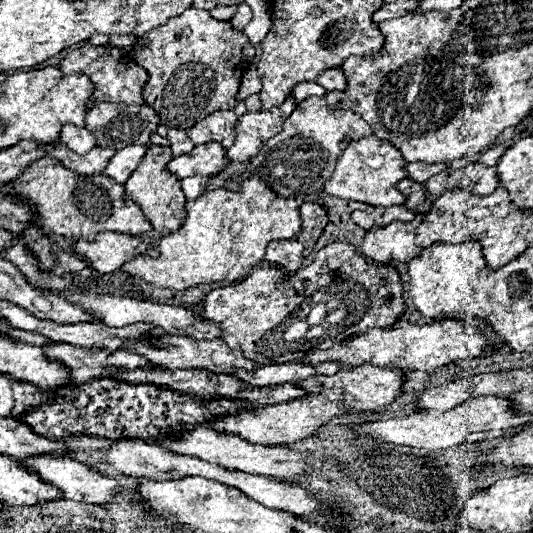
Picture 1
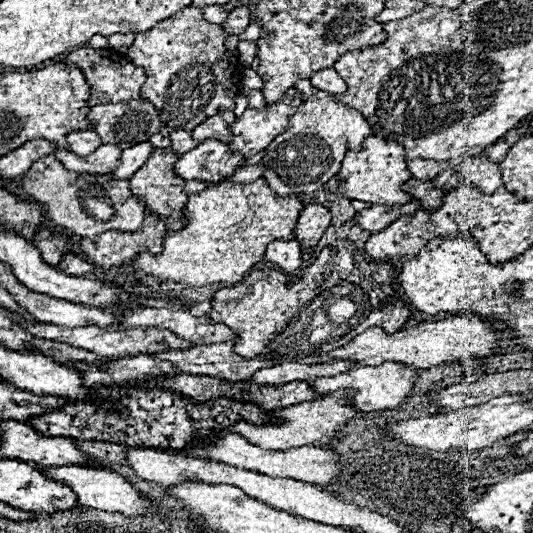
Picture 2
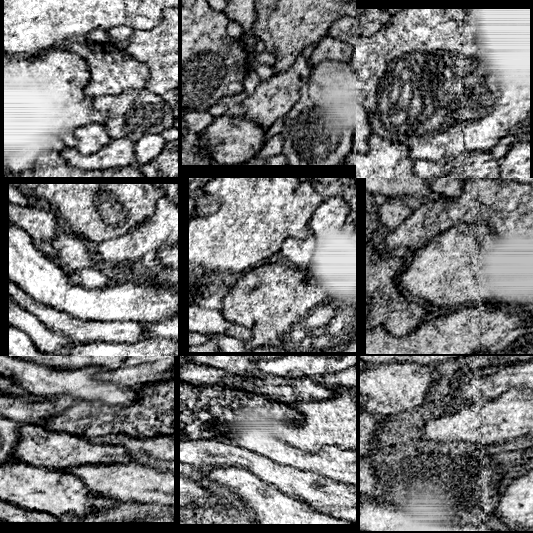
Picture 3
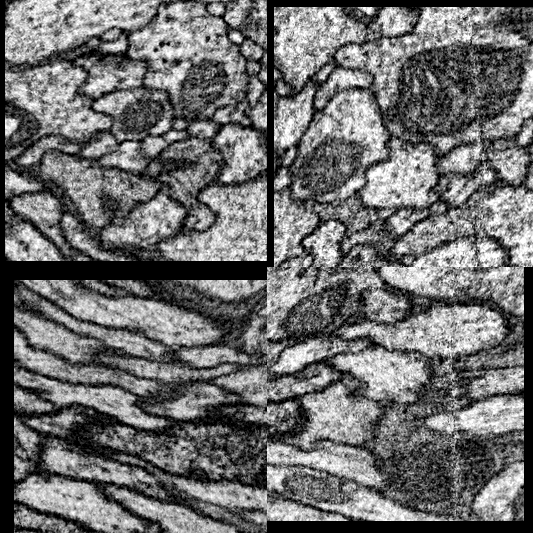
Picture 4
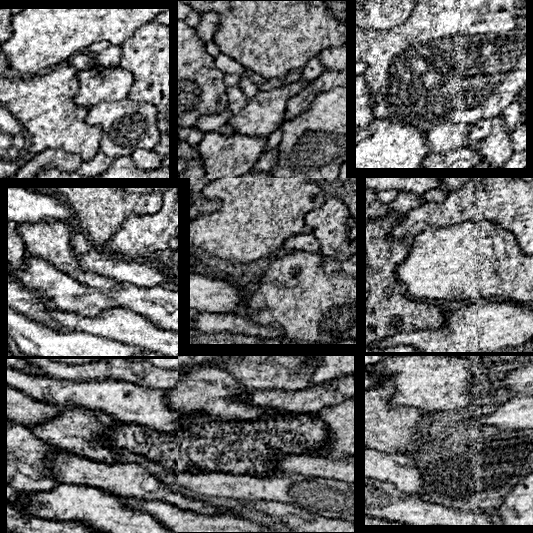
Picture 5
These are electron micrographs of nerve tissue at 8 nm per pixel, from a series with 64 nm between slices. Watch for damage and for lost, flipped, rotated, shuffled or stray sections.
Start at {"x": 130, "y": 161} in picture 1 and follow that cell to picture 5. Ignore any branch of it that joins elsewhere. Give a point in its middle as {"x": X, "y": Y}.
{"x": 146, "y": 160}

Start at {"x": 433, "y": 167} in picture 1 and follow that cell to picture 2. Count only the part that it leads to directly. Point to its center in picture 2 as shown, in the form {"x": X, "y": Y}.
{"x": 425, "y": 170}

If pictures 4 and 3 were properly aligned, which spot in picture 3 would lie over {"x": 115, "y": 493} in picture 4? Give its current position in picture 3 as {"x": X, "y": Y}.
{"x": 101, "y": 478}

